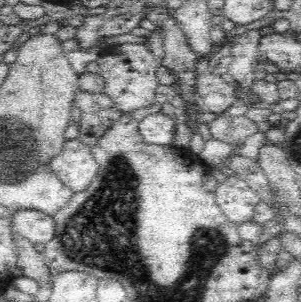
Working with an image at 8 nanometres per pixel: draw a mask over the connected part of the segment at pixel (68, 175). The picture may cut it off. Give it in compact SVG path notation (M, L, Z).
M77 138L64 142L61 154L49 162L57 178L72 192L73 196L83 194L95 180L98 164L93 160L90 148Z

